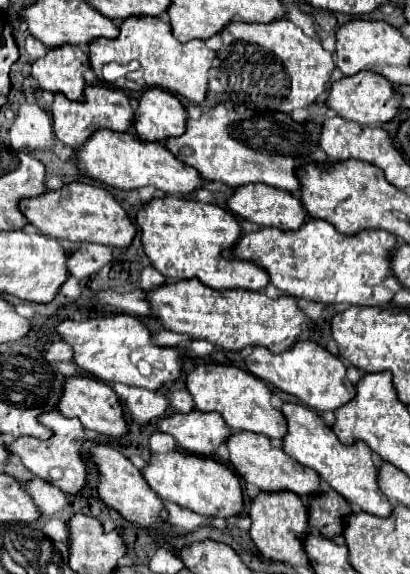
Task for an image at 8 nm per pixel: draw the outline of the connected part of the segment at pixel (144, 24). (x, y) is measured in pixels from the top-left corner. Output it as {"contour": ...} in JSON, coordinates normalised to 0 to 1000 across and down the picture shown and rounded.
{"contour":[[[322,30],[302,33],[288,44],[283,68],[229,68],[215,75],[220,117],[239,138],[249,138],[249,110],[293,110],[312,113],[317,103],[341,110],[341,120],[317,127],[307,138],[322,141],[317,159],[356,159],[366,152],[390,152],[434,169],[449,169],[468,179],[488,179],[507,155],[507,120],[517,117],[517,103],[527,92],[498,78],[498,71],[459,71],[439,75],[420,64],[415,44],[400,30]]]}

